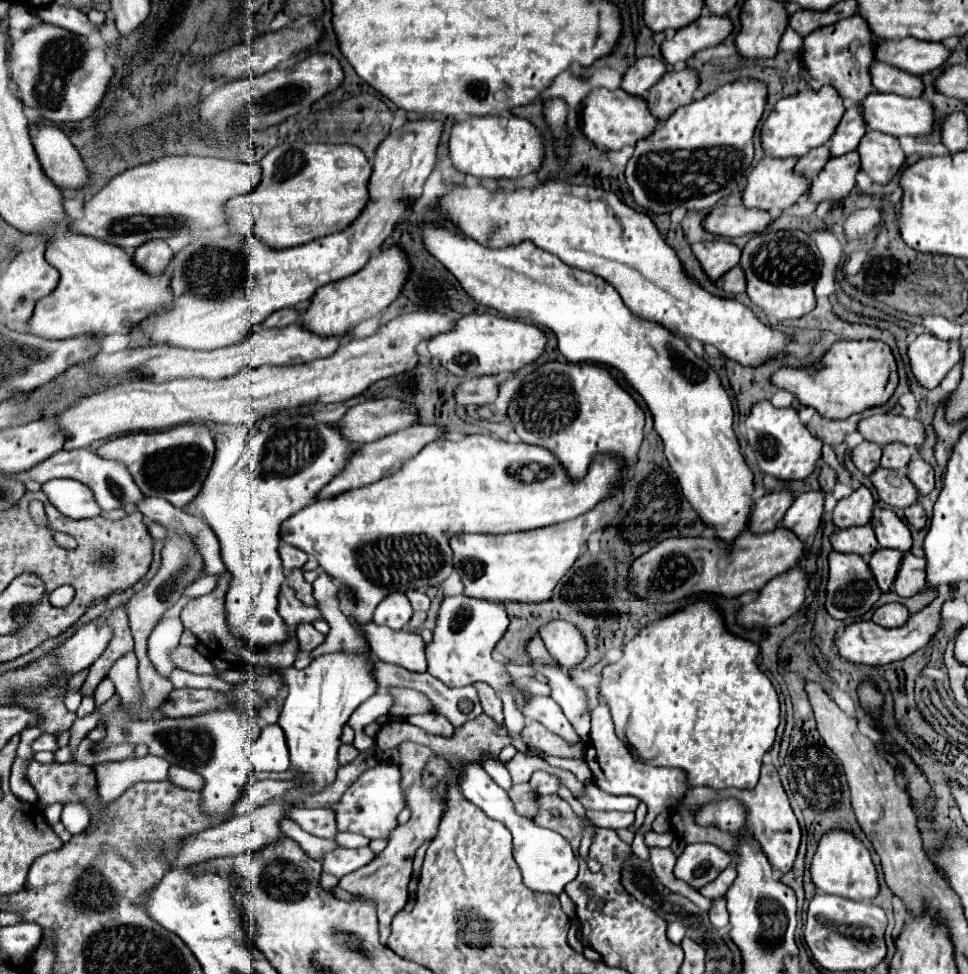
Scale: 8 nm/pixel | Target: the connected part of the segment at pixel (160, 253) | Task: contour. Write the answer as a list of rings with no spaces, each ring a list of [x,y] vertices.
[[[154,239],[148,241],[144,245],[140,245],[134,251],[134,263],[136,267],[140,267],[142,271],[148,271],[150,275],[162,275],[164,269],[170,265],[174,251],[166,245],[166,241],[162,239]]]

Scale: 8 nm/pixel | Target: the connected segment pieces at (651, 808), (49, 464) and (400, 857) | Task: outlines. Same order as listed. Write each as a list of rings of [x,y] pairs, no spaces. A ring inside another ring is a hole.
[[[600,703],[592,711],[590,739],[592,739],[592,743],[588,743],[588,749],[586,749],[586,763],[594,775],[594,783],[606,793],[632,795],[647,805],[645,821],[635,834],[631,848],[641,860],[648,860],[649,850],[644,843],[644,836],[652,830],[652,823],[658,814],[662,811],[676,811],[678,805],[682,805],[682,801],[686,799],[686,793],[690,791],[688,777],[680,769],[652,767],[652,765],[638,763],[638,759],[632,755],[632,749],[622,739],[616,737],[612,715],[610,715],[606,703]]]
[[[72,449],[72,451],[58,451],[56,455],[52,455],[50,459],[46,459],[44,463],[36,465],[34,469],[30,469],[28,473],[24,475],[14,475],[22,481],[26,481],[28,477],[30,479],[36,479],[40,483],[46,483],[50,479],[56,479],[56,477],[70,477],[70,479],[76,479],[84,485],[88,485],[92,491],[94,491],[94,497],[98,501],[98,505],[104,509],[104,511],[110,511],[110,509],[116,509],[116,507],[124,507],[124,509],[134,509],[134,505],[144,497],[142,491],[136,487],[134,479],[128,475],[128,471],[124,469],[124,465],[116,463],[116,461],[108,461],[108,459],[102,459],[98,457],[96,453],[88,451],[88,449]]]
[[[402,743],[400,745],[400,773],[402,773],[402,791],[406,797],[406,807],[410,809],[410,821],[398,829],[392,831],[390,841],[386,849],[376,855],[368,865],[362,869],[356,869],[352,875],[344,875],[344,879],[338,881],[338,887],[342,889],[357,889],[357,893],[372,899],[377,905],[377,915],[379,922],[380,943],[387,945],[388,937],[391,934],[391,923],[394,915],[404,909],[408,901],[408,883],[412,876],[412,857],[414,851],[420,847],[422,841],[430,841],[434,837],[434,825],[440,823],[440,817],[444,813],[444,805],[440,801],[442,791],[440,789],[424,789],[422,787],[422,767],[426,759],[432,755],[428,747],[416,745],[416,743]]]

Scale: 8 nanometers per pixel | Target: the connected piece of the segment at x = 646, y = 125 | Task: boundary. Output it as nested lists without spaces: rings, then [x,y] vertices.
[[[592,89],[582,99],[582,133],[600,149],[620,151],[624,147],[636,147],[640,139],[646,139],[654,127],[658,127],[658,119],[648,111],[648,103],[644,97],[628,95],[624,89]]]

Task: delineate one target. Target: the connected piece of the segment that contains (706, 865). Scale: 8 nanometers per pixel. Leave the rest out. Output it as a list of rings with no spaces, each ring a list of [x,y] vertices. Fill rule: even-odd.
[[[692,843],[686,845],[684,853],[678,857],[674,875],[694,889],[700,889],[708,881],[716,879],[730,865],[730,855],[720,851],[712,843]]]

